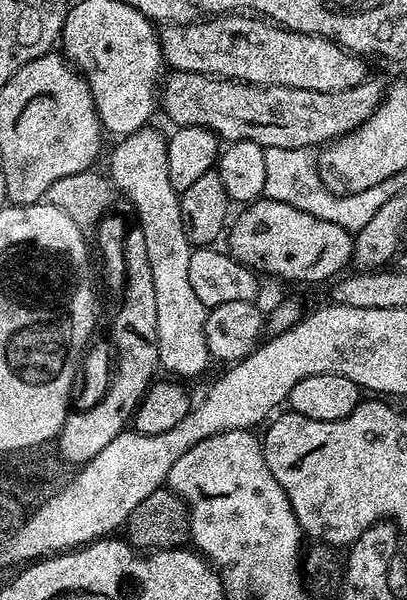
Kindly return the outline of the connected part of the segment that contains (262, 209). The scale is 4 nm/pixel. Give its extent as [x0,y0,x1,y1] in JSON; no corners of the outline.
[227,197,353,283]

